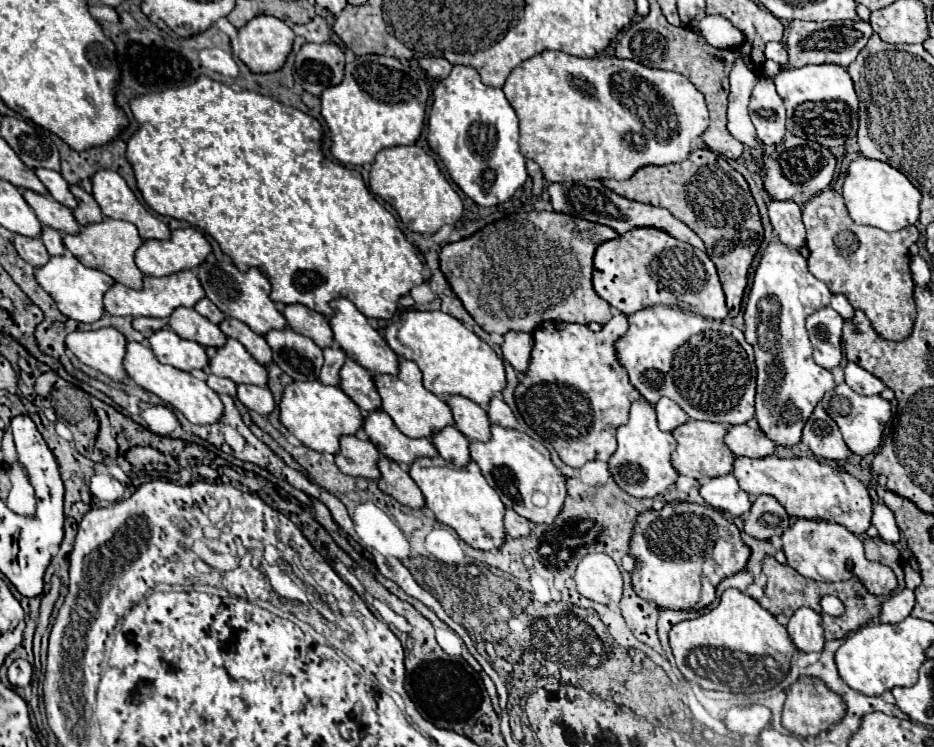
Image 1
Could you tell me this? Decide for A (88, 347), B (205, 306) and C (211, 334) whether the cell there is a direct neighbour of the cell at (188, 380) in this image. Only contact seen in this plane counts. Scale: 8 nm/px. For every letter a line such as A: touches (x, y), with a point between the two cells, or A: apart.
A: touches (123, 360)
B: apart
C: apart

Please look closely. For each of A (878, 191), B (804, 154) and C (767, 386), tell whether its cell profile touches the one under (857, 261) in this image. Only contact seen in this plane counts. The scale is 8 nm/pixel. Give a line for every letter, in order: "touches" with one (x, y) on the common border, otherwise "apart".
A: touches (867, 224)
B: touches (814, 195)
C: touches (817, 277)

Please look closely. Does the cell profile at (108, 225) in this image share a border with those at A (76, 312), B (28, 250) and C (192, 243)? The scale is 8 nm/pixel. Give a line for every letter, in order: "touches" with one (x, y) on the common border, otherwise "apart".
A: touches (90, 267)
B: apart
C: touches (135, 260)

